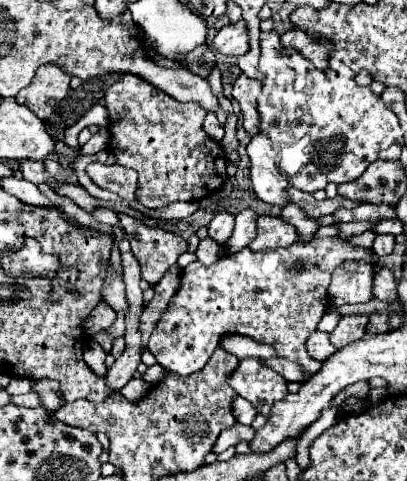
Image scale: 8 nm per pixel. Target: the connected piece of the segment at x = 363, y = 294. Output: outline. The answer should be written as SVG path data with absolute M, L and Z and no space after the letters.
M347 261L335 271L331 279L331 303L341 307L345 303L367 303L371 301L371 267L363 261Z

